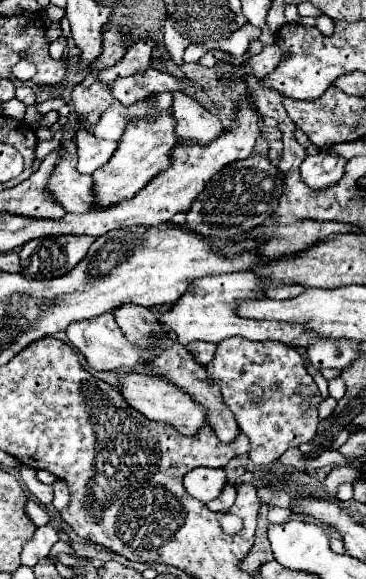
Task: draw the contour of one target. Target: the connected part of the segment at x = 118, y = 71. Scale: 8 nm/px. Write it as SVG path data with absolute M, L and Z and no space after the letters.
M149 39L135 43L133 47L129 47L127 55L117 65L101 71L97 81L107 85L107 83L111 83L111 81L115 81L119 77L125 77L125 75L143 73L151 65L151 47L153 47L153 43Z

